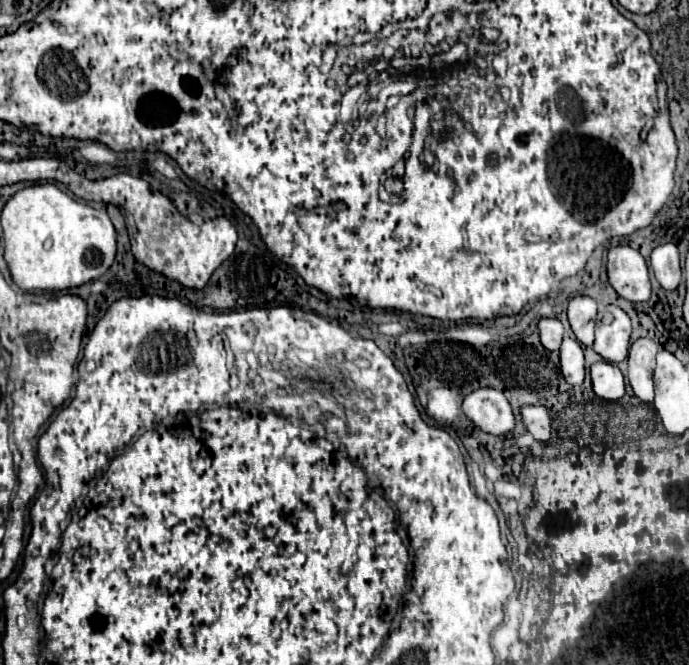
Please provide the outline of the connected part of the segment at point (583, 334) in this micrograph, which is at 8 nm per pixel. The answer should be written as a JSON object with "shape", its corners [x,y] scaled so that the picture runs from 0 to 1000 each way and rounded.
{"shape":[[[835,445],[826,454],[823,472],[826,472],[829,496],[832,496],[835,508],[849,520],[858,520],[861,511],[864,511],[861,496],[864,496],[866,463],[869,463],[869,457],[855,445]]]}

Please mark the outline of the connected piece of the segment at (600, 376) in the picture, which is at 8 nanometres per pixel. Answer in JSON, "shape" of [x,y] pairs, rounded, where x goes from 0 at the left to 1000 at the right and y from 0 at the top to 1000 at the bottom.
{"shape":[[[866,544],[858,550],[858,571],[861,586],[869,598],[878,602],[898,602],[907,595],[907,568],[901,556],[887,544]]]}

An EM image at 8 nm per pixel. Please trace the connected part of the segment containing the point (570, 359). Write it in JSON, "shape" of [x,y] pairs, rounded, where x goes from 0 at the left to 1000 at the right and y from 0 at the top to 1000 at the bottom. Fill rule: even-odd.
{"shape":[[[820,505],[814,520],[814,562],[829,580],[843,580],[849,571],[849,538],[846,523],[835,508]]]}

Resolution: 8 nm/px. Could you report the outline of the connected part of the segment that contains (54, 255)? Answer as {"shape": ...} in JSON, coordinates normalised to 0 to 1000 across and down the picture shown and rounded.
{"shape":[[[80,277],[28,286],[1,322],[7,394],[30,436],[94,436],[149,415],[170,379],[167,343],[152,316],[112,304]]]}

